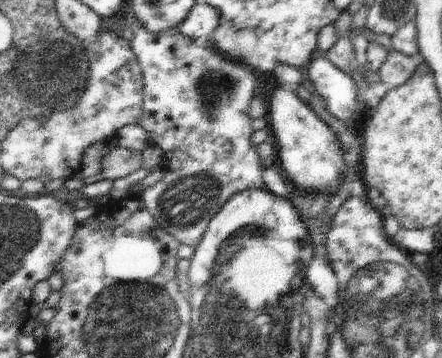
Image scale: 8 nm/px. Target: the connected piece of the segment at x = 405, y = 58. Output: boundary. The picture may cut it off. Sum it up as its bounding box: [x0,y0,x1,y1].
[378,51,422,89]

